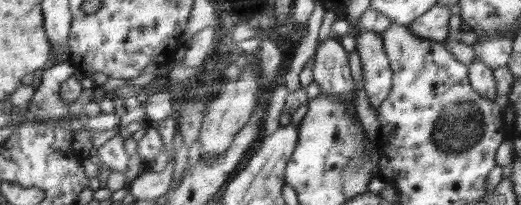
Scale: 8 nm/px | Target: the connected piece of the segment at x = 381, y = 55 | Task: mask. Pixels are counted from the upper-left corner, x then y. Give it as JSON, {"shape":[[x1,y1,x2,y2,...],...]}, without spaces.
{"shape":[[362,30,356,32,356,49,362,64,362,82,364,82,364,92,368,96,368,102,374,110,386,100,392,86,393,72,389,66,387,51,384,48,383,40,380,34]]}

